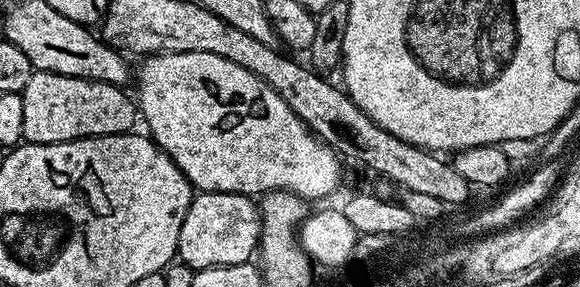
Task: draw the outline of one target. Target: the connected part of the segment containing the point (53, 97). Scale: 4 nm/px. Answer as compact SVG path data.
M33 71L22 93L22 134L30 144L61 144L81 140L87 136L123 136L131 133L138 124L138 104L124 93L123 87L104 84L101 80L83 80L57 72Z

